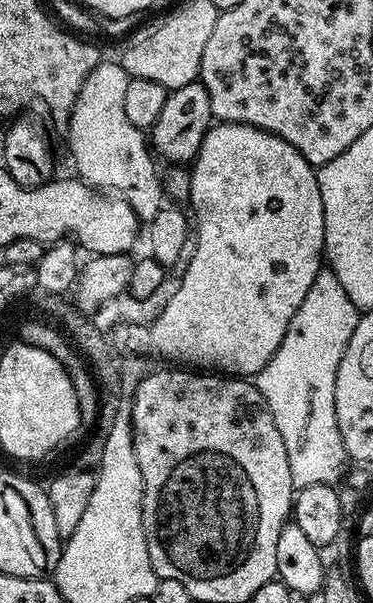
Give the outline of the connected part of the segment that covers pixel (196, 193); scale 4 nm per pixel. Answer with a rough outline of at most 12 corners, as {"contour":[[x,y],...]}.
{"contour":[[210,125],[195,245],[118,351],[249,380],[323,269],[317,170]]}

